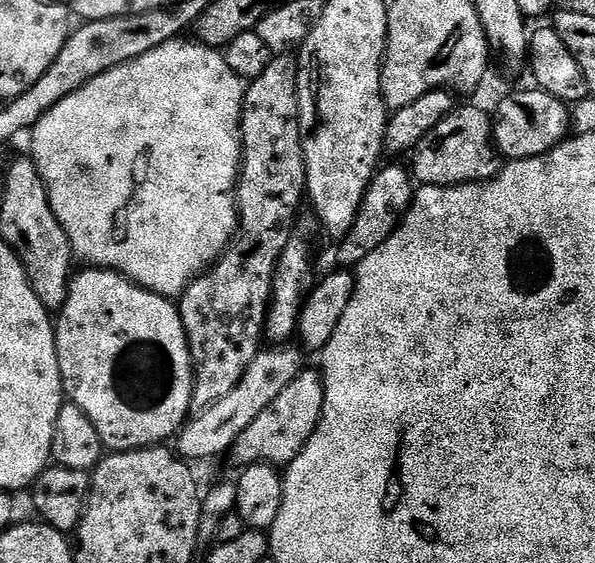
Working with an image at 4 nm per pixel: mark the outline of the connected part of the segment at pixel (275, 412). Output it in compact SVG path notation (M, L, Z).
M303 368L299 375L287 388L251 424L237 436L231 445L229 458L236 462L239 468L265 463L266 466L286 468L291 461L305 448L309 436L317 428L321 420L321 412L325 404L325 388L323 376L318 369Z

